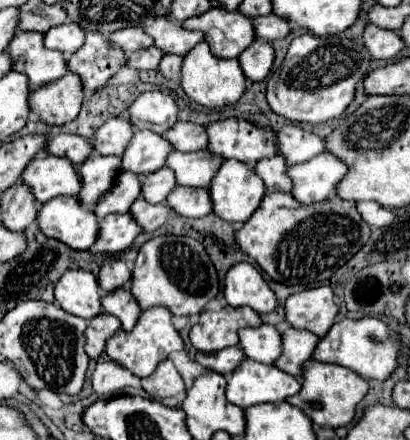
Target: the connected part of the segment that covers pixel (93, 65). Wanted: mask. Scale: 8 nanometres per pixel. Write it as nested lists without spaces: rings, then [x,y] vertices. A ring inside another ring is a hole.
[[[88,32],[82,48],[68,58],[68,68],[82,78],[84,90],[104,88],[124,66],[126,54],[120,48],[112,48],[108,38],[100,32]]]

